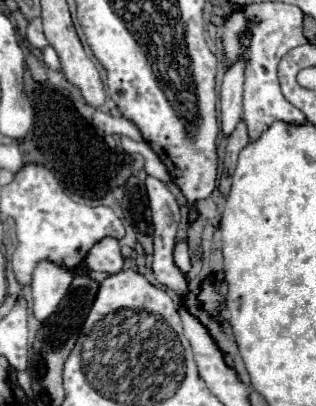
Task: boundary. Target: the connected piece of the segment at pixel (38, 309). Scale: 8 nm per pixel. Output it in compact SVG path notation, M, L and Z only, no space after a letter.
M48 260L40 262L34 270L32 280L32 314L38 322L48 320L52 312L56 312L60 300L68 292L74 274L66 268L60 268Z

